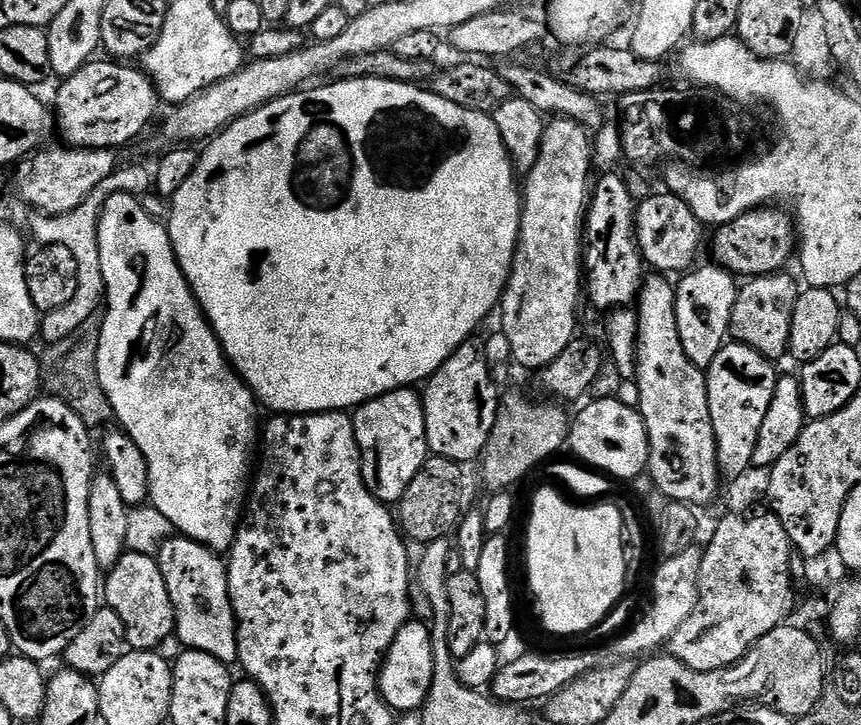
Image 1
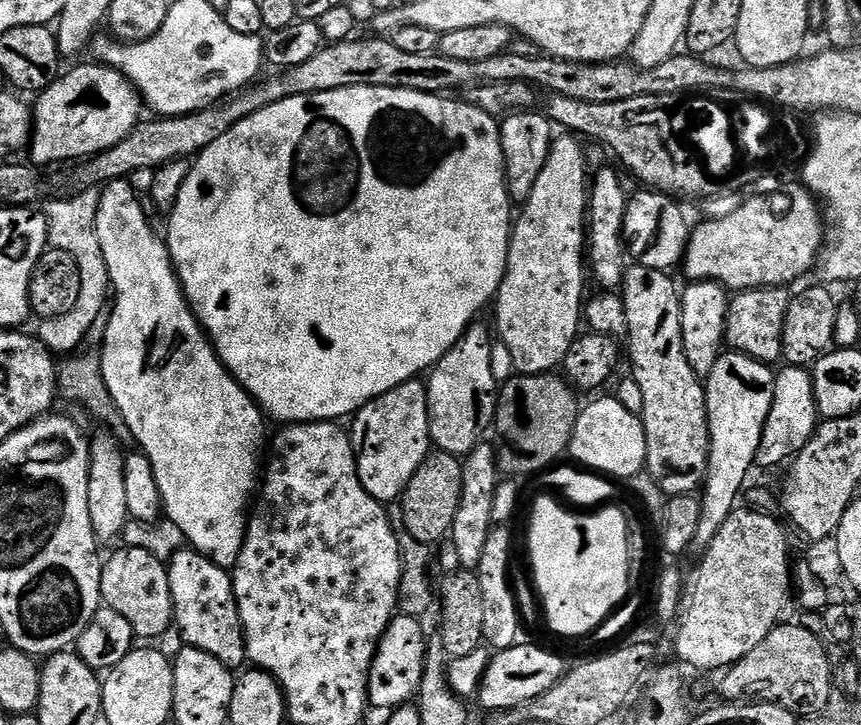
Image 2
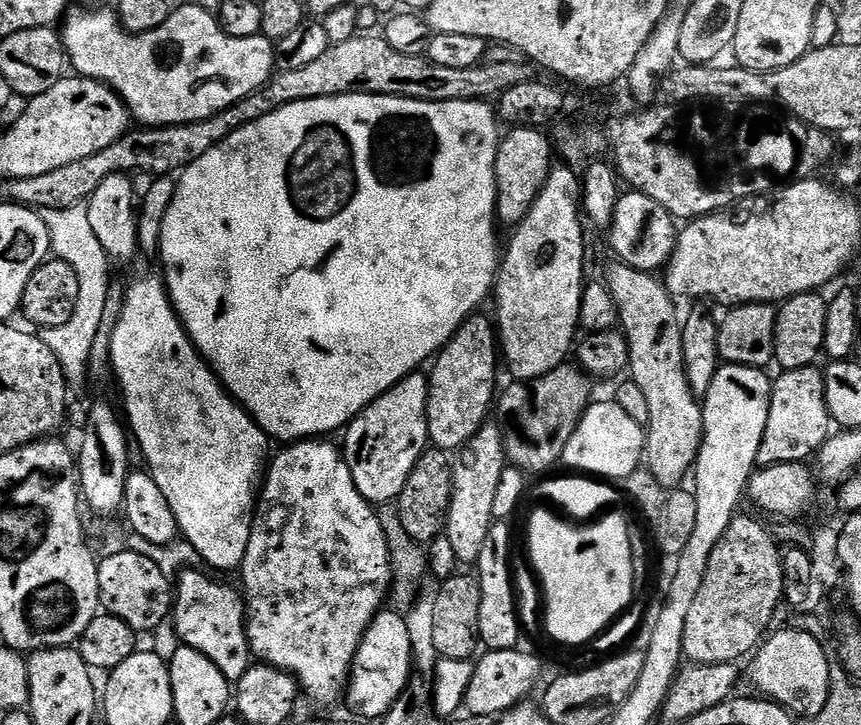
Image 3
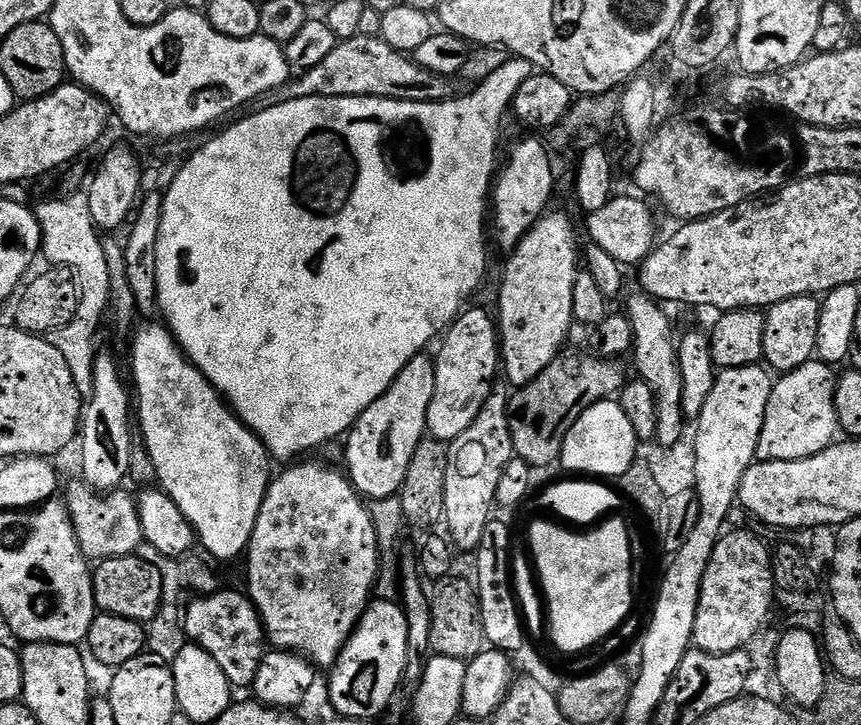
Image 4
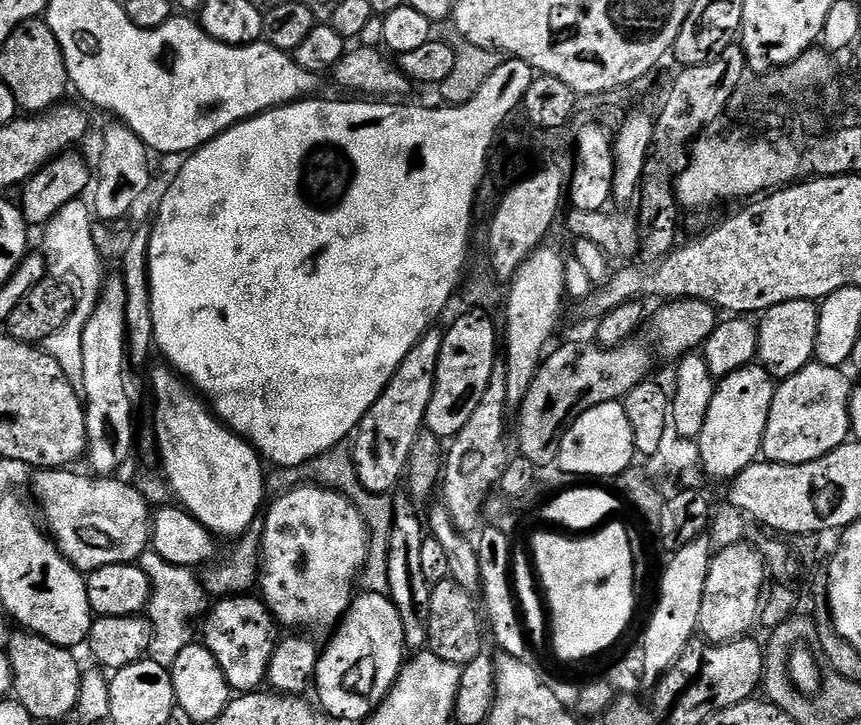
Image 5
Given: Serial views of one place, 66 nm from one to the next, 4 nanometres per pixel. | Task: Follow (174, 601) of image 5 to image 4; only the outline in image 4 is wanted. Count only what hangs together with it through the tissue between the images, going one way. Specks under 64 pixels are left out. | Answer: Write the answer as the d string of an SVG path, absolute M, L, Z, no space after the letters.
M142 543L136 555L143 561L149 562L162 575L164 602L161 604L159 613L149 623L146 632L146 646L151 655L162 658L164 663L170 664L188 642L182 625L182 608L176 604L176 598L184 592L192 590L195 590L194 594L199 597L211 596L221 591L222 584L220 584L217 574L202 559L196 558L194 554L185 557L170 557L159 554L154 547Z

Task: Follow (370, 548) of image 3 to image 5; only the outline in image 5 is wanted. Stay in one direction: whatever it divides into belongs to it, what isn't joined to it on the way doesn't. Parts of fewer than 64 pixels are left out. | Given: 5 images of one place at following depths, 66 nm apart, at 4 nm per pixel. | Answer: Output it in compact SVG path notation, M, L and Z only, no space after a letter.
M317 483L302 484L283 491L274 500L276 501L273 504L271 501L267 505L262 516L264 569L261 567L258 572L259 595L265 606L272 611L272 619L277 625L284 627L285 624L288 630L331 633L348 613L358 588L358 577L368 561L370 537L366 522L352 501L333 488L326 488Z

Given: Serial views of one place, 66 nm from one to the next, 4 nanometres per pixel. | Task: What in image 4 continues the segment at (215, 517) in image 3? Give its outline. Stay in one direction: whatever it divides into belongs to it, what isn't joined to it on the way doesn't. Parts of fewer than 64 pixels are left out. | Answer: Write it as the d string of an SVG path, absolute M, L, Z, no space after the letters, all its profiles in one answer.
M156 322L145 323L148 325L140 333L137 331L131 337L133 380L131 380L131 383L134 385L135 407L136 404L140 407L138 431L145 436L145 445L149 450L150 458L153 459L159 487L172 499L174 506L178 506L178 510L182 510L182 514L188 519L190 526L196 532L196 538L201 549L204 547L216 560L236 560L239 556L241 559L247 553L248 543L254 534L254 522L258 522L258 510L262 510L262 502L268 493L268 485L270 483L270 475L268 476L268 463L270 463L268 448L240 421L239 416L228 407L224 397L216 391L213 384L188 361L188 357L180 349L180 345L176 343L176 340L172 336L172 333L168 331L167 327L160 322L157 322L157 324L152 323Z

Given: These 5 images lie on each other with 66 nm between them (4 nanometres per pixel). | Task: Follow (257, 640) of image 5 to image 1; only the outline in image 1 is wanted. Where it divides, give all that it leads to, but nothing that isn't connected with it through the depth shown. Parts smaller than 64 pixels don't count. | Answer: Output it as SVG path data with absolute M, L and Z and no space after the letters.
M176 534L164 541L158 559L176 615L174 636L181 641L185 649L205 652L218 658L218 662L235 665L238 654L236 620L228 593L228 566L221 553L214 552L187 536Z

